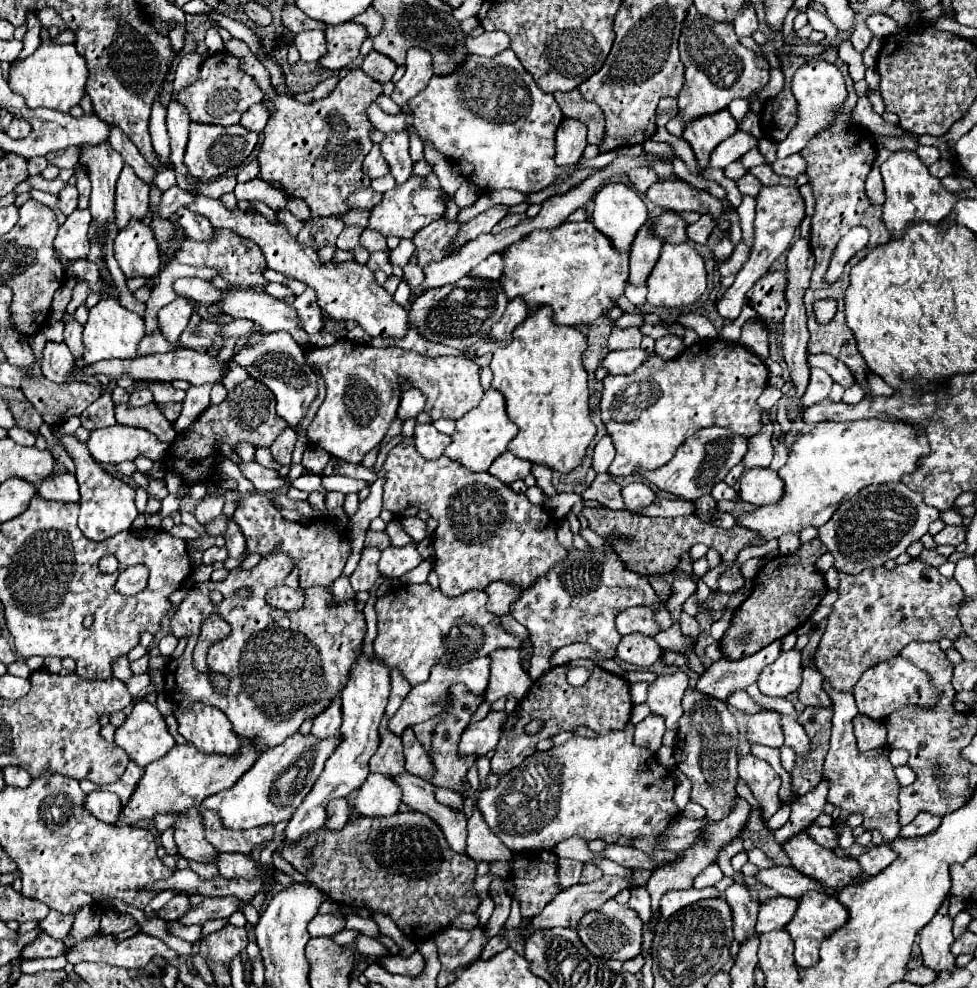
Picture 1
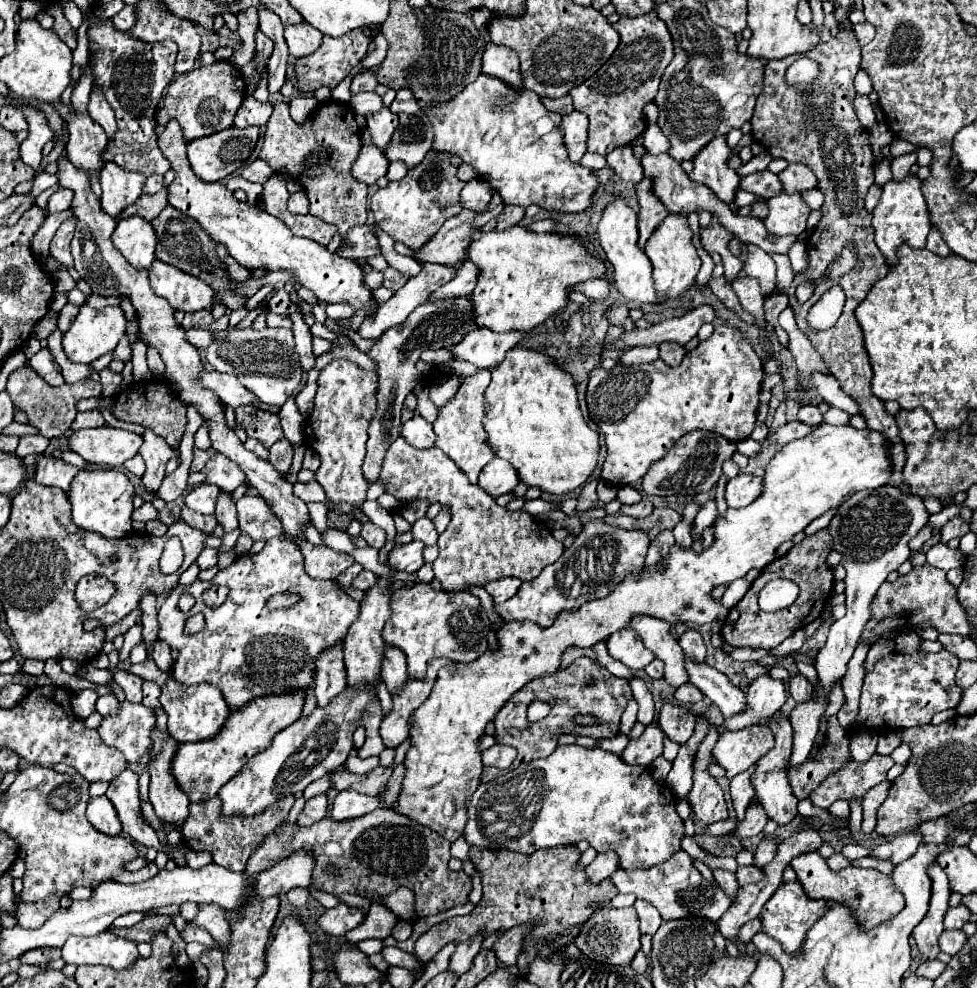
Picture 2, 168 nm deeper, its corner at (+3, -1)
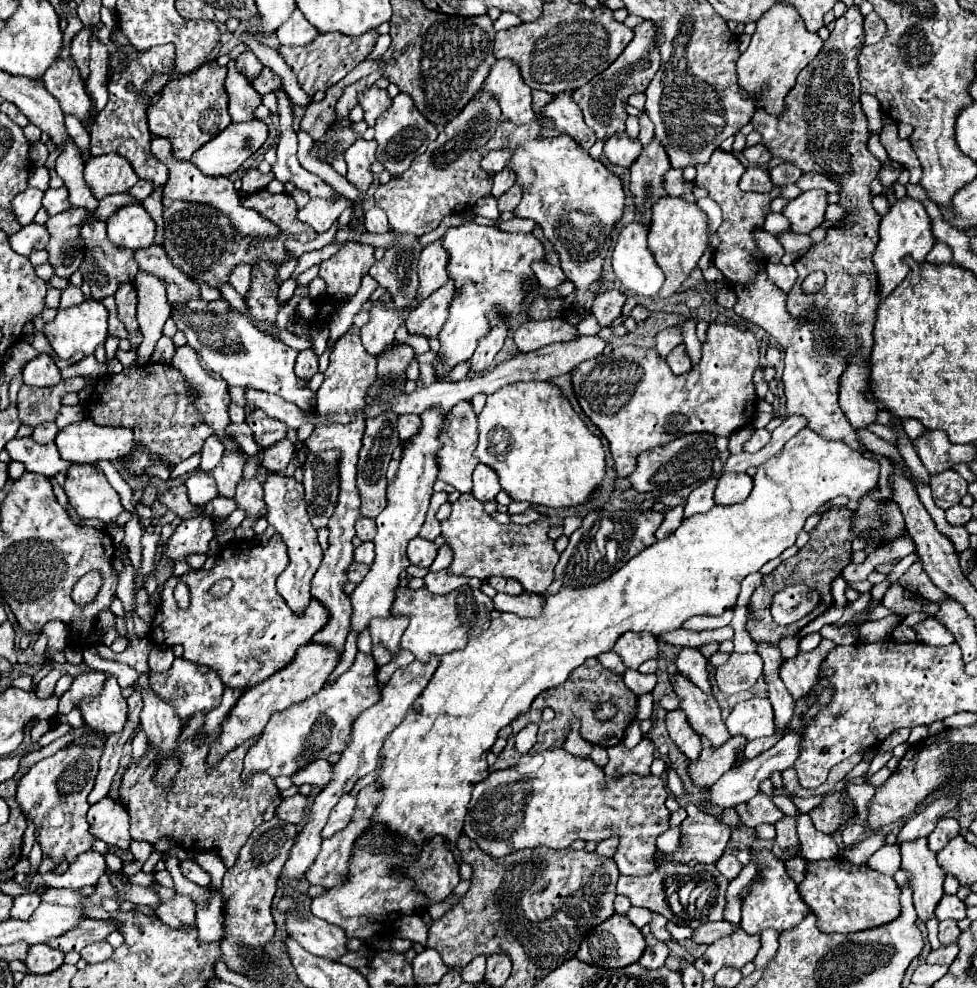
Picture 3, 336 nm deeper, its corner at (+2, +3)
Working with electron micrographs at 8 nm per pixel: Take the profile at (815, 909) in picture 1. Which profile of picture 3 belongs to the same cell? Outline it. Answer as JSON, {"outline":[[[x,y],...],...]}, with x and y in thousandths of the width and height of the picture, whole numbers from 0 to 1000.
{"outline":[[[770,862],[770,872],[774,874],[774,885],[780,887],[778,893],[770,895],[768,903],[759,911],[759,931],[757,937],[766,945],[778,945],[782,939],[792,939],[796,943],[813,939],[827,923],[825,913],[817,905],[815,893],[807,887],[802,872],[796,870],[790,862]]]}

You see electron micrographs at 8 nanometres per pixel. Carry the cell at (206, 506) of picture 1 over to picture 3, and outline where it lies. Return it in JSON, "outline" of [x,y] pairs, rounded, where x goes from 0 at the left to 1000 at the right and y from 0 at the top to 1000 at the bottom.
{"outline":[[[199,476],[192,482],[190,492],[192,492],[192,502],[194,502],[197,510],[209,512],[223,502],[223,494],[219,492],[219,484],[215,484],[215,480],[209,476]]]}

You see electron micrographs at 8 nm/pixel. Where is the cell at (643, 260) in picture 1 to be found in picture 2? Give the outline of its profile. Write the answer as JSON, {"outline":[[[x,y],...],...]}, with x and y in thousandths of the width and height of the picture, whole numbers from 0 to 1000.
{"outline":[[[660,180],[658,184],[654,184],[652,188],[652,198],[654,198],[654,249],[656,253],[660,251],[664,239],[672,233],[672,229],[685,219],[683,211],[668,198],[666,194],[666,184],[664,180]]]}

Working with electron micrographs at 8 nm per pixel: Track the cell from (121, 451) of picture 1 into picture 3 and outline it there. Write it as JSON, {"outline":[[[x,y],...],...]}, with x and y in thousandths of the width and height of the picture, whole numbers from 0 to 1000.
{"outline":[[[84,425],[63,433],[55,449],[68,468],[96,470],[100,466],[127,464],[137,453],[135,441],[131,433],[100,431],[94,425]]]}

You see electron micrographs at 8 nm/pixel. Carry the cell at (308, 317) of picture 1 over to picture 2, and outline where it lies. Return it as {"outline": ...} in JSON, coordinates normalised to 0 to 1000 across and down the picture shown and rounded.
{"outline":[[[304,308],[304,314],[296,322],[300,326],[298,332],[300,332],[300,338],[302,338],[302,354],[304,354],[306,362],[308,362],[308,370],[310,370],[310,374],[318,374],[320,368],[322,368],[322,360],[320,360],[320,354],[318,354],[320,338],[318,338],[316,330],[310,324],[308,308]]]}

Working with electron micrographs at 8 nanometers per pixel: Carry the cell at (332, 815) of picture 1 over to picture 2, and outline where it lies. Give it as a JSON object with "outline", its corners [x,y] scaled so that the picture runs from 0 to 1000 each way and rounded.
{"outline":[[[331,804],[331,806],[322,806],[322,808],[314,810],[312,820],[306,824],[304,834],[306,834],[306,836],[318,836],[318,834],[327,832],[329,828],[333,828],[333,826],[335,826],[335,820],[337,820],[337,810],[335,810],[335,806],[333,806],[333,804]]]}

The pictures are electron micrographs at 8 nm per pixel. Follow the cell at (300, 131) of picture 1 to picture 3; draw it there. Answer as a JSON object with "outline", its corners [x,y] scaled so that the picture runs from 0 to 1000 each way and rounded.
{"outline":[[[348,198],[348,202],[328,202],[328,200],[319,200],[311,211],[307,211],[305,215],[305,223],[319,229],[323,235],[334,235],[340,225],[344,225],[344,221],[350,217],[350,213],[354,213],[356,209],[360,209],[360,204],[352,198]]]}

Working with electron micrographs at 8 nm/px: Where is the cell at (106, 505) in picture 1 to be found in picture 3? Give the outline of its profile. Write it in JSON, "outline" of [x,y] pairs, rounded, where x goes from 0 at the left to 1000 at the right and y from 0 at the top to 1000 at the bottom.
{"outline":[[[74,470],[68,478],[66,498],[84,524],[115,528],[127,514],[121,498],[111,490],[106,478],[92,470]]]}

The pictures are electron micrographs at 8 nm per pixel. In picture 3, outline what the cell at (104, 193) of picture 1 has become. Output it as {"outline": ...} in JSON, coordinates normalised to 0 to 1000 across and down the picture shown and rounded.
{"outline":[[[61,57],[61,63],[55,63],[55,67],[51,67],[51,71],[47,71],[47,75],[43,77],[43,83],[45,83],[47,91],[55,99],[59,99],[66,115],[74,115],[80,121],[92,119],[92,115],[90,115],[92,99],[88,95],[86,83],[84,83],[82,73],[74,59]]]}

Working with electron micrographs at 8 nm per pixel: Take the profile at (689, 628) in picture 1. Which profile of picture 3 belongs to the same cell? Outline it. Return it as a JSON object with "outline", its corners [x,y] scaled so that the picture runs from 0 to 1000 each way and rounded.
{"outline":[[[700,656],[692,668],[692,676],[700,686],[706,686],[719,700],[729,702],[725,680],[723,680],[725,668],[716,662],[714,656]]]}

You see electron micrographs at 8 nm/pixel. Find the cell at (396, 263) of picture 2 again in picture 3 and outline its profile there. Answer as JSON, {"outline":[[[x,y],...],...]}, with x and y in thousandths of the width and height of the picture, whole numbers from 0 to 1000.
{"outline":[[[387,209],[375,213],[375,225],[373,225],[373,229],[381,237],[391,237],[391,235],[397,235],[399,233],[397,221],[395,221],[395,217]]]}

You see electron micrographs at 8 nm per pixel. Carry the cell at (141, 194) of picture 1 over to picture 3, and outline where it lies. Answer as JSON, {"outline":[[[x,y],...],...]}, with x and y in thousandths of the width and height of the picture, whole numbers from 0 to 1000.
{"outline":[[[121,156],[90,160],[86,180],[88,186],[96,192],[96,200],[131,194],[141,184],[141,178],[135,172],[133,164],[129,164],[129,160],[123,160]]]}

